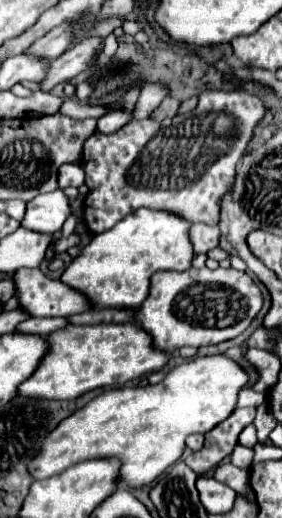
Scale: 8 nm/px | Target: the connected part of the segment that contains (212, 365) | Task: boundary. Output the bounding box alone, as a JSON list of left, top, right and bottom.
[28,356,248,488]

